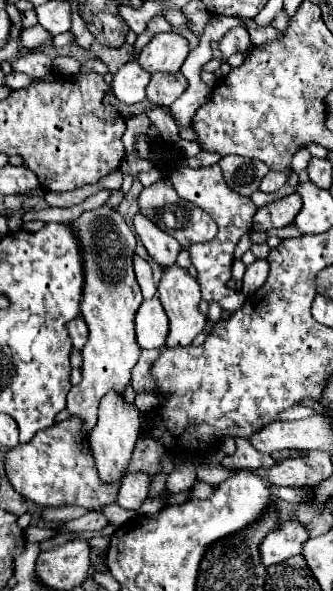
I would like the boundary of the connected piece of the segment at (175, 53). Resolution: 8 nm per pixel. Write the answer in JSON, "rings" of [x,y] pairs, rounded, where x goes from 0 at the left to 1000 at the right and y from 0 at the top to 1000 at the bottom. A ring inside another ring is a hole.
{"rings":[[[532,52],[471,56],[423,86],[417,107],[435,120],[465,124],[532,124],[568,90],[568,69]]]}

